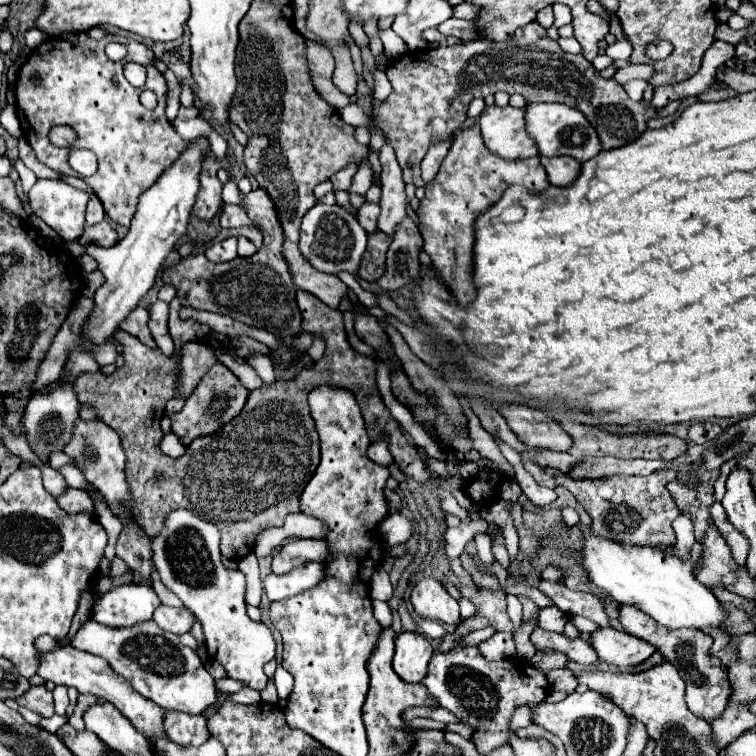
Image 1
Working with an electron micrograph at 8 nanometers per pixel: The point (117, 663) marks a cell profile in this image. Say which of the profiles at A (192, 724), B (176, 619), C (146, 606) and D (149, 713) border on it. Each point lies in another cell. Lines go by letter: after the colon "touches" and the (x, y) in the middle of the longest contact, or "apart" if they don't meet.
A: touches (184, 711)
B: touches (164, 629)
C: touches (118, 627)
D: touches (119, 674)

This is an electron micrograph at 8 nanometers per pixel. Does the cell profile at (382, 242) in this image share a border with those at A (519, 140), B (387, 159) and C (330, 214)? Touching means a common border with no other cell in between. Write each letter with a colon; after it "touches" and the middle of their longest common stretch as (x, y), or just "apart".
A: apart
B: touches (385, 233)
C: touches (363, 254)

